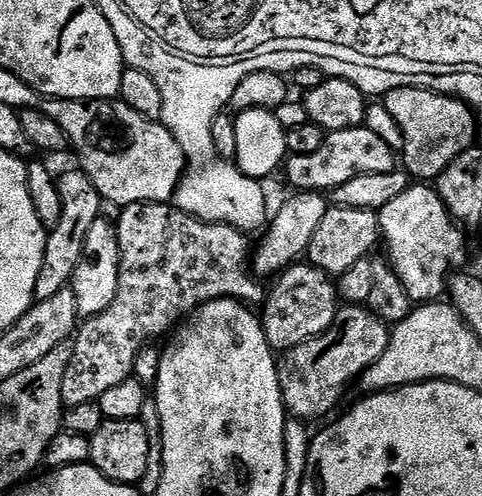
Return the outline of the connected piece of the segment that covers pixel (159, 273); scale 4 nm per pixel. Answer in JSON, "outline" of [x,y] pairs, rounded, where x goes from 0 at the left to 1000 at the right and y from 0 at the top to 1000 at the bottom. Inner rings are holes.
{"outline":[[[353,407],[270,409],[249,423],[243,456],[251,502],[243,599],[234,599],[234,615],[226,615],[218,631],[172,643],[151,677],[151,728],[143,728],[143,744],[135,744],[135,768],[127,768],[127,800],[139,821],[199,810],[226,792],[234,776],[251,776],[251,768],[274,762],[288,708],[301,696],[330,688],[322,683],[338,673],[344,677],[357,663],[369,661],[417,615],[444,603],[494,603],[500,611],[537,615],[550,603],[548,573],[525,552],[523,492],[512,492],[515,476],[494,458],[477,458],[473,450],[429,450]]]}

